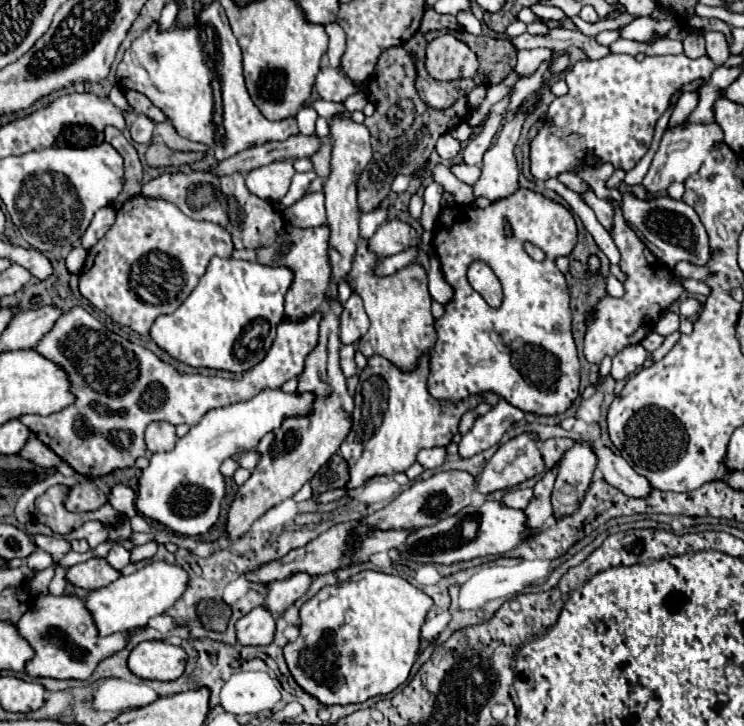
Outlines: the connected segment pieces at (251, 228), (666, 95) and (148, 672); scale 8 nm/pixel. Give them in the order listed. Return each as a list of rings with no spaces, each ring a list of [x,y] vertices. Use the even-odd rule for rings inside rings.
[[[174,172],[174,174],[162,174],[156,180],[150,180],[142,186],[142,196],[146,198],[162,198],[172,204],[176,204],[186,216],[194,220],[208,220],[214,224],[220,224],[226,228],[232,236],[232,244],[236,250],[252,250],[252,248],[264,248],[276,240],[280,228],[284,226],[284,216],[276,212],[276,206],[254,196],[246,184],[242,174],[232,176],[212,176],[210,172]]]
[[[608,54],[600,60],[580,60],[566,72],[566,84],[568,94],[562,98],[554,98],[554,102],[548,108],[548,114],[552,116],[552,124],[544,124],[538,132],[538,136],[530,142],[530,170],[536,180],[556,178],[560,172],[570,172],[572,168],[582,166],[582,158],[588,150],[594,150],[594,154],[600,158],[600,162],[612,162],[614,168],[630,170],[638,164],[638,160],[646,154],[652,142],[656,120],[664,114],[668,108],[670,96],[680,88],[682,84],[688,84],[696,78],[710,80],[710,74],[714,70],[714,62],[708,56],[702,58],[688,58],[686,54],[678,56],[648,56],[642,62],[638,62],[634,56],[628,54]]]
[[[162,640],[140,642],[128,656],[128,668],[142,680],[170,682],[182,676],[186,666],[186,652]]]

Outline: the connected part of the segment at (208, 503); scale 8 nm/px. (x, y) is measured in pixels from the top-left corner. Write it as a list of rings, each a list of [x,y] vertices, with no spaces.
[[[262,390],[252,400],[210,410],[176,442],[174,450],[150,456],[150,464],[142,470],[138,480],[136,510],[144,518],[156,520],[182,536],[200,536],[208,532],[218,520],[226,488],[220,464],[238,452],[254,450],[266,432],[276,430],[282,424],[284,416],[310,416],[312,402],[314,396],[310,392],[298,396],[284,394],[282,390]]]

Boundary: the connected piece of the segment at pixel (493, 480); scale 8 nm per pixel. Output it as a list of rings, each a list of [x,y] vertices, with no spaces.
[[[524,432],[504,442],[478,476],[476,490],[490,494],[494,490],[512,488],[544,472],[544,458],[540,454],[538,440],[538,434]]]

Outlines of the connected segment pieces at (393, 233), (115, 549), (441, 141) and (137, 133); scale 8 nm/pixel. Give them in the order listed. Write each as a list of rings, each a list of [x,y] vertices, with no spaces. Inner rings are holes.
[[[388,220],[368,240],[368,248],[382,260],[386,256],[398,254],[406,246],[414,246],[416,242],[418,242],[418,236],[410,224],[402,220]]]
[[[112,546],[110,552],[108,552],[108,556],[106,556],[106,562],[108,562],[112,568],[122,570],[122,568],[128,566],[128,562],[130,562],[130,552],[124,550],[122,546]]]
[[[442,134],[436,142],[436,150],[442,158],[454,158],[460,152],[460,142],[454,140],[450,134]]]
[[[134,116],[132,118],[132,124],[130,124],[130,136],[134,142],[142,142],[142,144],[148,144],[150,138],[152,138],[152,132],[154,132],[154,122],[148,120],[146,116]]]

